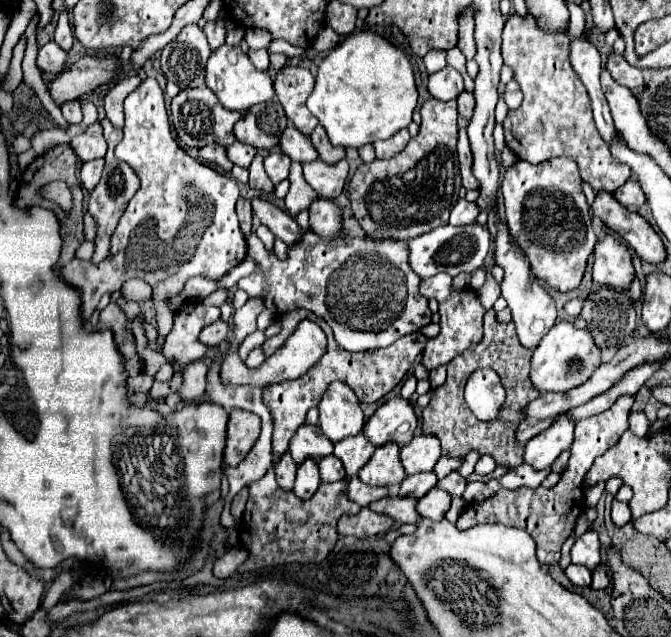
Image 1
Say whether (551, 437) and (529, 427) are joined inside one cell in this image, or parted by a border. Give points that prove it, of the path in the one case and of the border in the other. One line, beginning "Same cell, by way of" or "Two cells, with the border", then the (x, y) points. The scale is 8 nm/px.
Two cells, with the border (524, 447), (534, 436), (549, 428), (553, 419)

